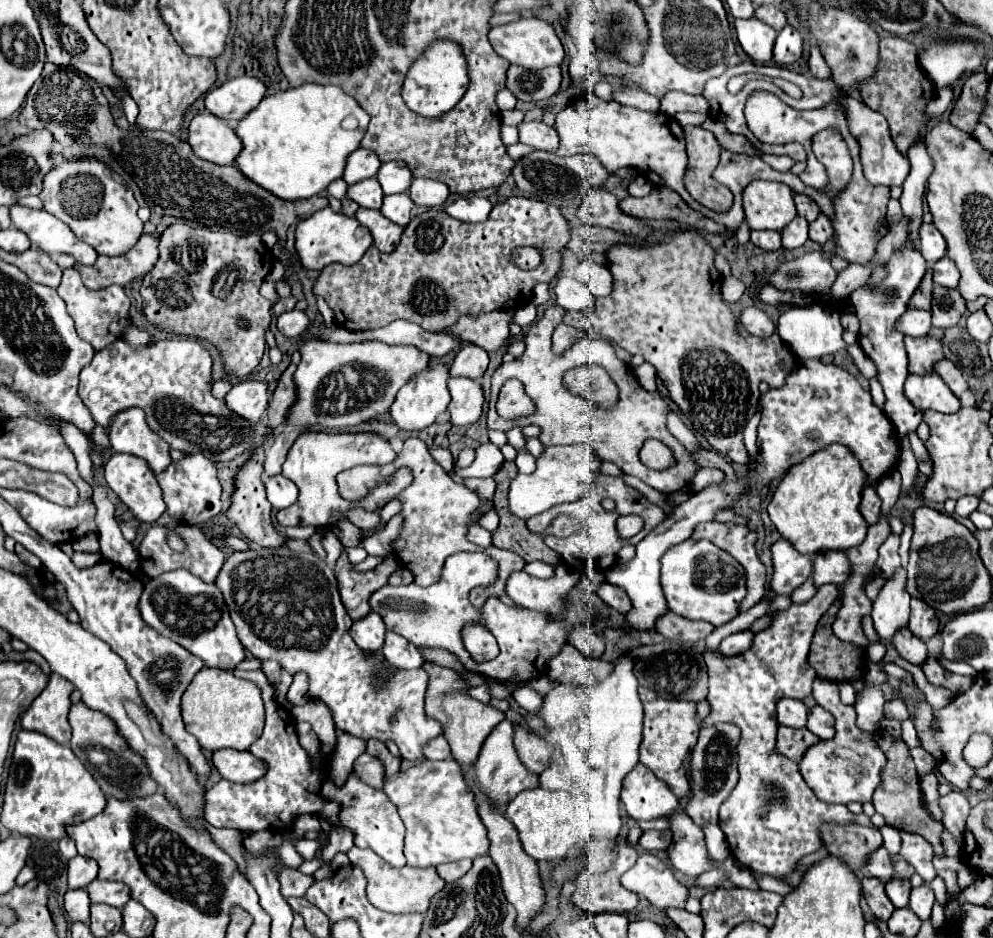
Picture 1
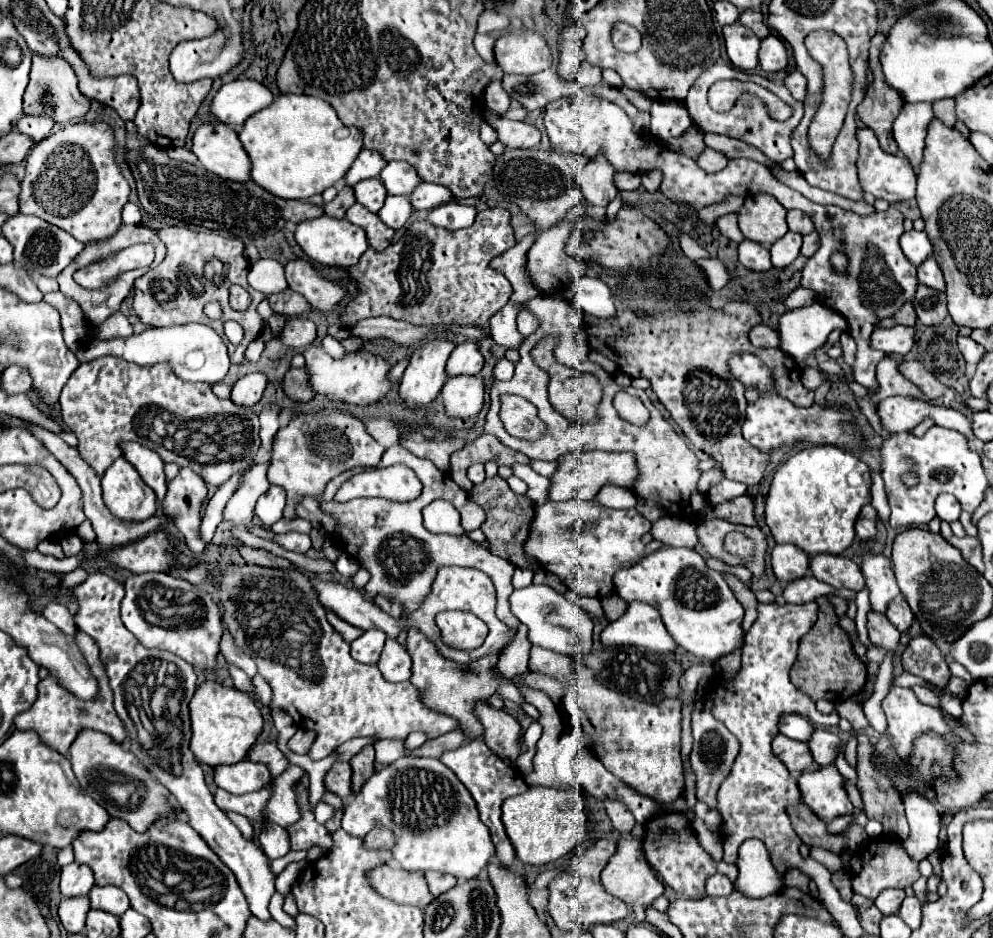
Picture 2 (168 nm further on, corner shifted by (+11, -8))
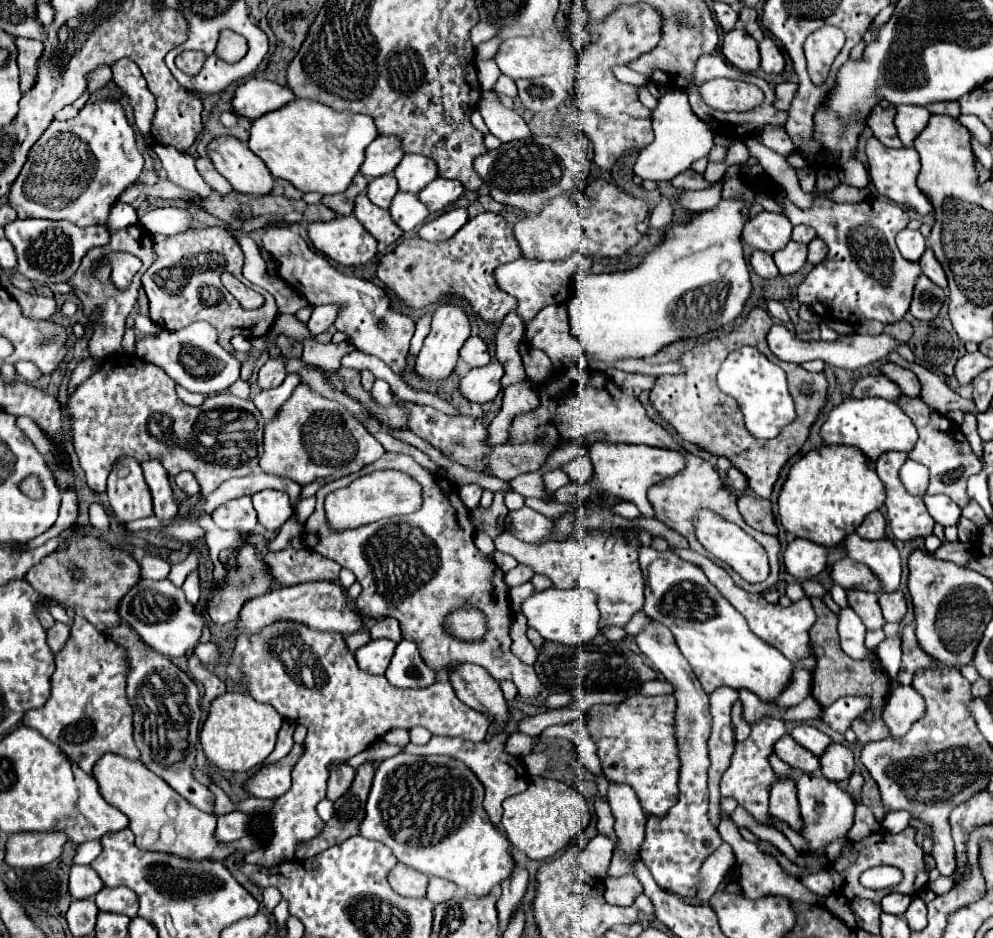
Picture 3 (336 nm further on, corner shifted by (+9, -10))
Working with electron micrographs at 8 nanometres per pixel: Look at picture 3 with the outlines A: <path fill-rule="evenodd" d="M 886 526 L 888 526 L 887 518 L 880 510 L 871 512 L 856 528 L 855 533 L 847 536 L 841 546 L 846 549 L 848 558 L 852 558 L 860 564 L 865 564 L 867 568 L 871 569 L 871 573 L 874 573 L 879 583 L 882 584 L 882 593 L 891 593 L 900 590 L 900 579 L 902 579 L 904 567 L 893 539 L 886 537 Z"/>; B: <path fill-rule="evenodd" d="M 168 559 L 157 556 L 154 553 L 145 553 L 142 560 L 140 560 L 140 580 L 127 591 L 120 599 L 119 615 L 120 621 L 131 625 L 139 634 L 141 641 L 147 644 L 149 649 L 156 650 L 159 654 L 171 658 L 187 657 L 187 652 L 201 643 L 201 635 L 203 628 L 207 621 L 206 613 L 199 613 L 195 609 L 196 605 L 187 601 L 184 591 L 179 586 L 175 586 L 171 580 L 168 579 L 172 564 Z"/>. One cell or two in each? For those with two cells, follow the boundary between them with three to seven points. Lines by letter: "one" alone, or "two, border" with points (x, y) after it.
A: two, border (855, 533), (868, 540), (886, 538)
B: two, border (140, 577), (154, 579), (167, 579)

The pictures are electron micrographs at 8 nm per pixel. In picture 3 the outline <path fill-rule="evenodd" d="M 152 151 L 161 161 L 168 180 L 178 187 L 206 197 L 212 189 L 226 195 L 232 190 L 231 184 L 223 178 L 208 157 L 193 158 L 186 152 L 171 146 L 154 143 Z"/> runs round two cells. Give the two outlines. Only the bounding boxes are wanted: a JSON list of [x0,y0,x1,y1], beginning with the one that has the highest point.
[[152,143,212,197],[194,157,232,195]]

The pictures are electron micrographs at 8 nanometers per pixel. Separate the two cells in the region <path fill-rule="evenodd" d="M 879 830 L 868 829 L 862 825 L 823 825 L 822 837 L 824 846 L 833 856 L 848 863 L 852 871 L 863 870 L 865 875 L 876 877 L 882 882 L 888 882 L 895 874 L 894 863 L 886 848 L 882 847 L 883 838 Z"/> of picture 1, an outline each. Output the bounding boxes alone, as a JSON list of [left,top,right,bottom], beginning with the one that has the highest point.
[[823,825,883,871],[863,848,895,882]]

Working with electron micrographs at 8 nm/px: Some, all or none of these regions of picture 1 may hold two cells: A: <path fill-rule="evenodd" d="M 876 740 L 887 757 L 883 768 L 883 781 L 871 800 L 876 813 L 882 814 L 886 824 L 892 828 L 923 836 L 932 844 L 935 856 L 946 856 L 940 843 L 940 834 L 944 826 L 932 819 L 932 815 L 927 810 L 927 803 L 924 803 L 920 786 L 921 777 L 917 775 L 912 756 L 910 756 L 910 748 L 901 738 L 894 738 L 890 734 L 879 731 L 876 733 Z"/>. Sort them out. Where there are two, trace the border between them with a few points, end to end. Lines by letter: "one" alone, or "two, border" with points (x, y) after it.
A: one

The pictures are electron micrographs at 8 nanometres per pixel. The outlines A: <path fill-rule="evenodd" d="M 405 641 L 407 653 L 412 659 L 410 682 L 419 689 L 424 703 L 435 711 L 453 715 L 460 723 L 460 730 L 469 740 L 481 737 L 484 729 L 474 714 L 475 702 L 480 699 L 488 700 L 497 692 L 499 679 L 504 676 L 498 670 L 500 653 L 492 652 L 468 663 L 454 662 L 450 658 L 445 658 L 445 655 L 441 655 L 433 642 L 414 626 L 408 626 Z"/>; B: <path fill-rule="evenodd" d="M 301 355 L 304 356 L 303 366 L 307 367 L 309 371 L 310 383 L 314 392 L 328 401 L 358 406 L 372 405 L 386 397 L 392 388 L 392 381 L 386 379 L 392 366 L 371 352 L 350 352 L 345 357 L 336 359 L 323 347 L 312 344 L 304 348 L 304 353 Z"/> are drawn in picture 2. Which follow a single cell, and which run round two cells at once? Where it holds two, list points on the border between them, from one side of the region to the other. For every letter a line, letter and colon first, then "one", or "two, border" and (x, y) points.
A: one
B: one

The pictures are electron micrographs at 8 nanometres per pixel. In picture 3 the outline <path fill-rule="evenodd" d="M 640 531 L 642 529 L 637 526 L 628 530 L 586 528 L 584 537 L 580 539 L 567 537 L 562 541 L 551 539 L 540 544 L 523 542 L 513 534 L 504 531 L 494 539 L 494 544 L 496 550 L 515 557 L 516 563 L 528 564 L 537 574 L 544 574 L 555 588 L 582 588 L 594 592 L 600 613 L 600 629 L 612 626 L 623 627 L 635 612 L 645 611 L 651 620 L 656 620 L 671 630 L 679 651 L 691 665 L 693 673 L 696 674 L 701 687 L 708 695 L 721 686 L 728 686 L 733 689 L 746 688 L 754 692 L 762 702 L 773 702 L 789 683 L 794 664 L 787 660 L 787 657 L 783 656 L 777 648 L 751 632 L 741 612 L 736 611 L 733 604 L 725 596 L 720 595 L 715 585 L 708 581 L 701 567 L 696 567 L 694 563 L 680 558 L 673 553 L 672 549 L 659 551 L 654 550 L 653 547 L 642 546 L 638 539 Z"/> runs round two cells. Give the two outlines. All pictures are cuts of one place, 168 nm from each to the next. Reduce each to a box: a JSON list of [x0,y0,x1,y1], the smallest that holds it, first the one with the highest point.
[[495,528,644,629],[639,546,794,703]]

